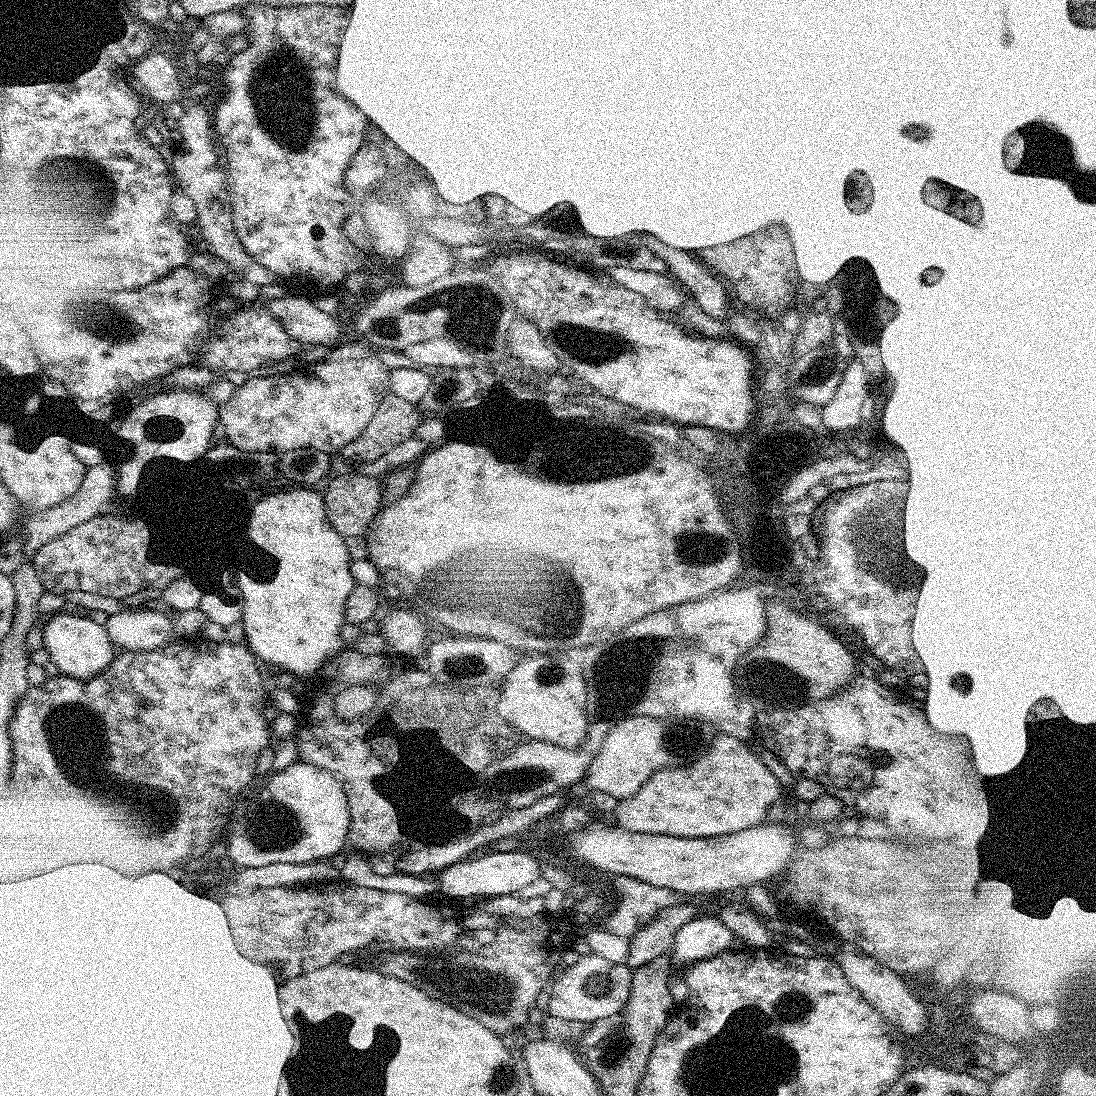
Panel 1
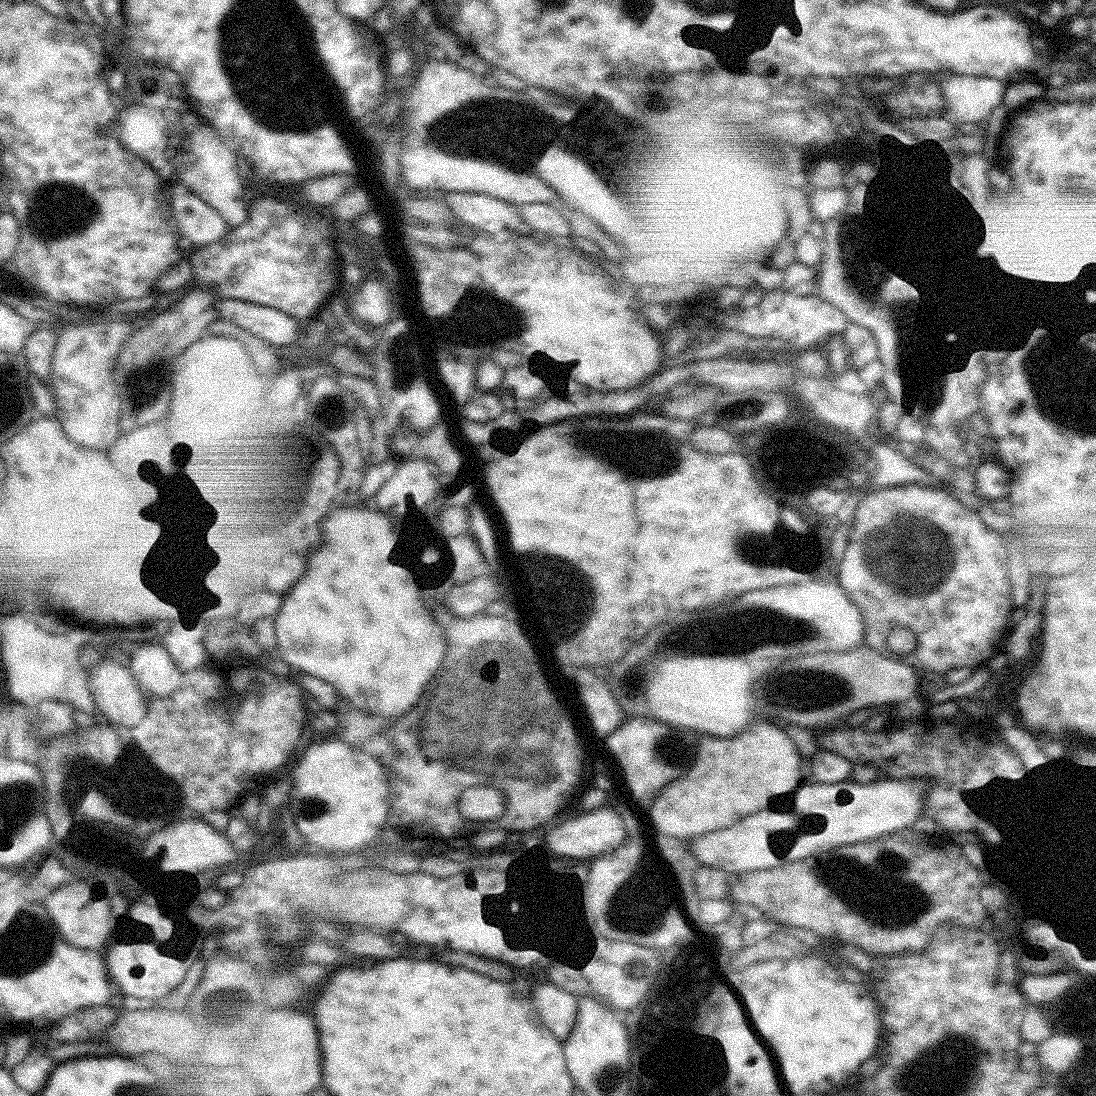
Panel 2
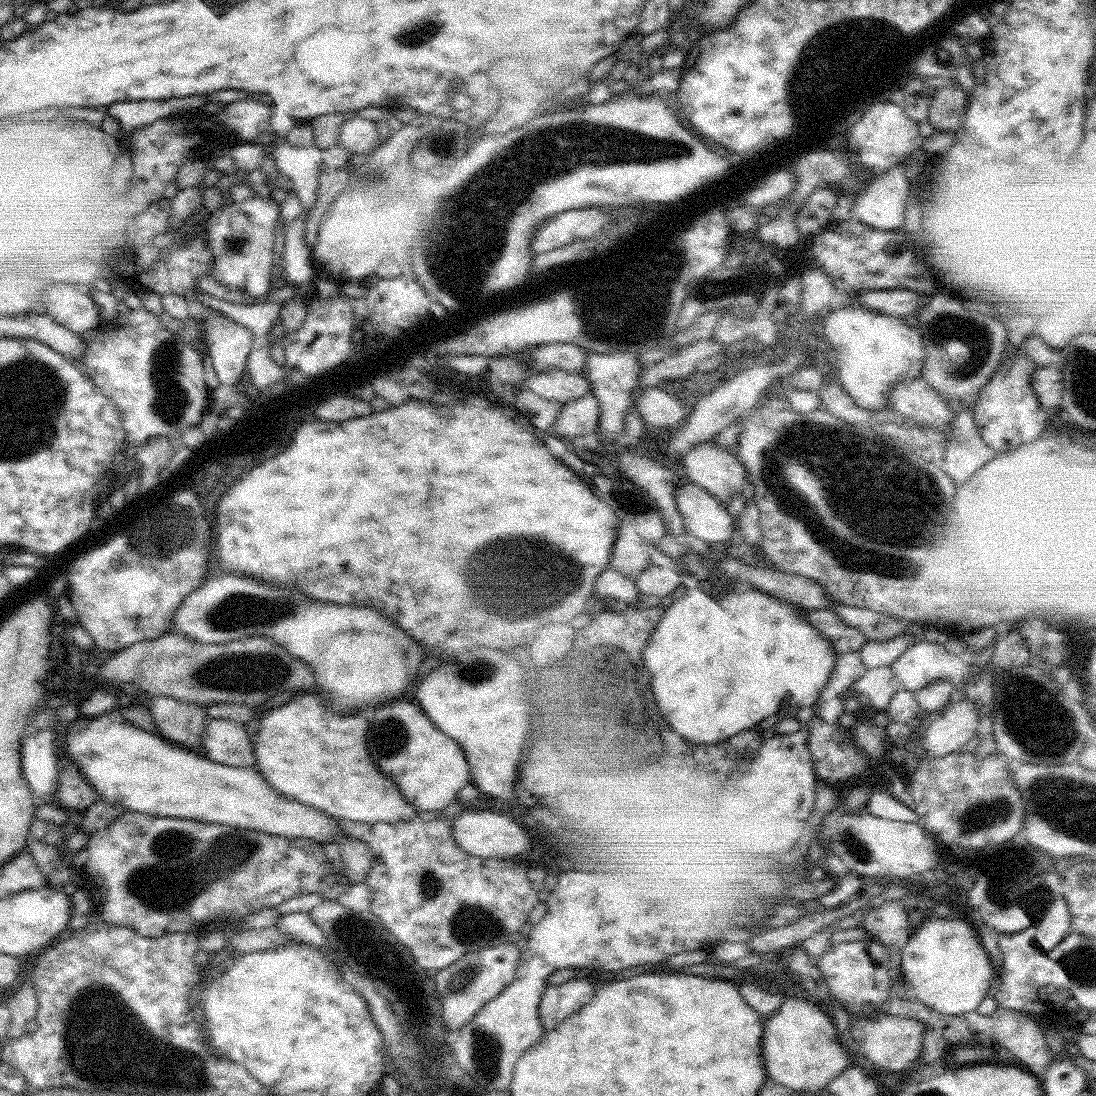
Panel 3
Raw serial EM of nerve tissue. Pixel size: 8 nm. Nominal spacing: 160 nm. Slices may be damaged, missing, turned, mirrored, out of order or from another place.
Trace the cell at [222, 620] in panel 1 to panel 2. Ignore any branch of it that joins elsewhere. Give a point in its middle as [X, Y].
[286, 573]

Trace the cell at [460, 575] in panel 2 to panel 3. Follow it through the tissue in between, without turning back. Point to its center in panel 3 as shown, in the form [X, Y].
[630, 554]

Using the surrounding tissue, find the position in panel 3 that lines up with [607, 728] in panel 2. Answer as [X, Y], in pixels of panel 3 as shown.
[456, 708]

